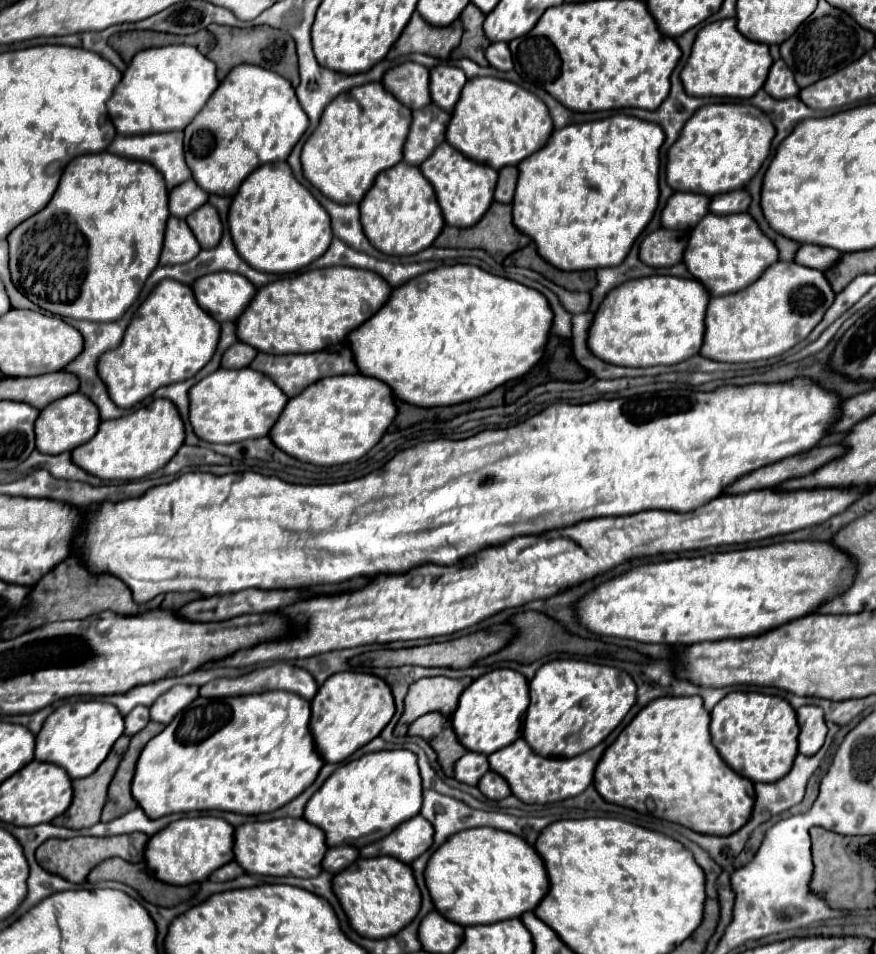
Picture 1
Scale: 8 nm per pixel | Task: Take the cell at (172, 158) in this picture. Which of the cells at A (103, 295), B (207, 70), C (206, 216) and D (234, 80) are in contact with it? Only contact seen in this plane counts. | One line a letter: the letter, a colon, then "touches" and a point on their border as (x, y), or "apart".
A: touches (144, 162)
B: touches (149, 132)
C: apart
D: touches (184, 155)

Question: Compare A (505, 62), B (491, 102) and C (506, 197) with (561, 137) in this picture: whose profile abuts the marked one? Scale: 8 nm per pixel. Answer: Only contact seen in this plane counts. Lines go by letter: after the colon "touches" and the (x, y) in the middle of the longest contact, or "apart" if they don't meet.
A: apart
B: touches (537, 150)
C: touches (516, 185)

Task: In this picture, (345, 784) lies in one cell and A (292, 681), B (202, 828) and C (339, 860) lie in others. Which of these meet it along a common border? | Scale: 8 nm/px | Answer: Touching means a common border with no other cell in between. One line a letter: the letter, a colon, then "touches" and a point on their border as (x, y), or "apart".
A: apart
B: apart
C: touches (345, 844)

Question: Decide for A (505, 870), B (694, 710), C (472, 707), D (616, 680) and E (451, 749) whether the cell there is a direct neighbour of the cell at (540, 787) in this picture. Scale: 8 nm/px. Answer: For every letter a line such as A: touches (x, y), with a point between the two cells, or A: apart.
A: apart
B: touches (597, 764)
C: touches (504, 747)
D: touches (556, 756)
E: apart

